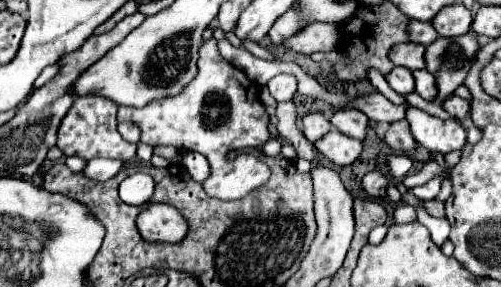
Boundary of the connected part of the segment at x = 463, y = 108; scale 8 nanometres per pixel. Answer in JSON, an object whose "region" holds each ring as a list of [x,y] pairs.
{"region":[[[451,96],[443,102],[443,108],[453,116],[453,118],[459,118],[459,120],[465,120],[469,116],[469,102],[459,98],[459,96]]]}

